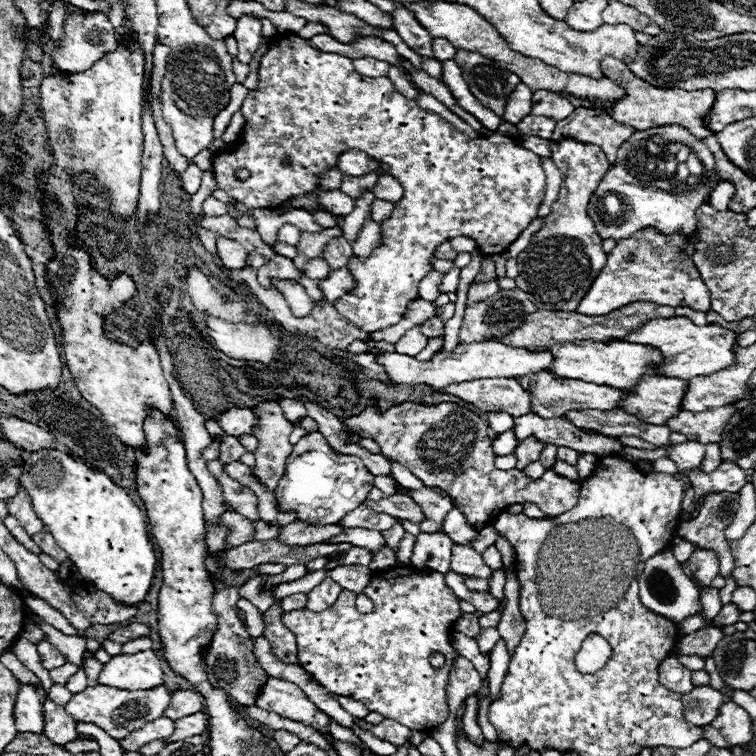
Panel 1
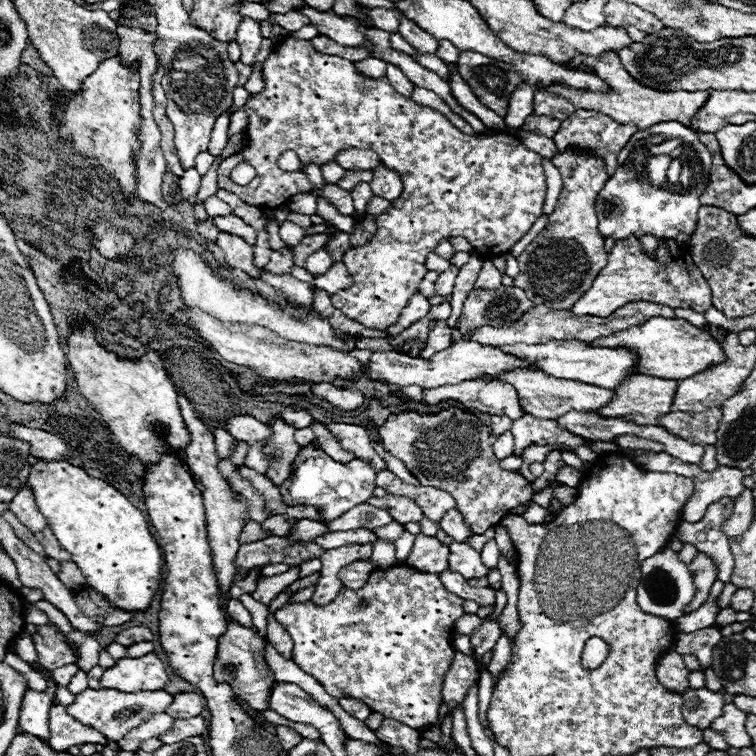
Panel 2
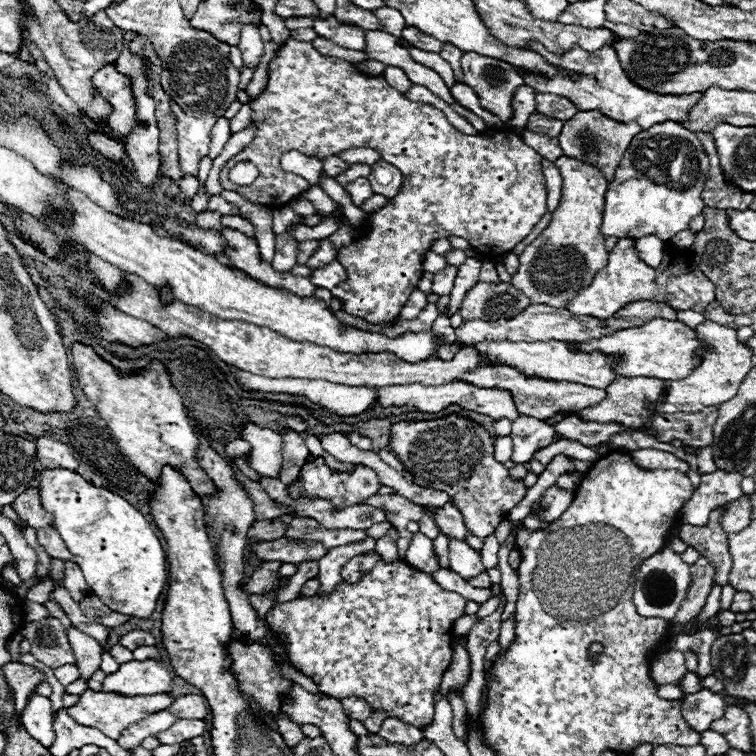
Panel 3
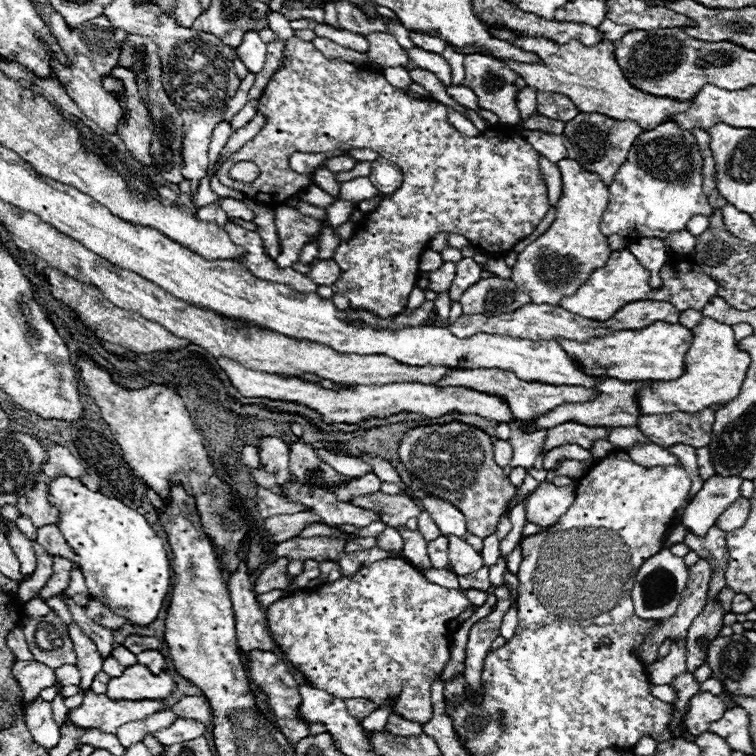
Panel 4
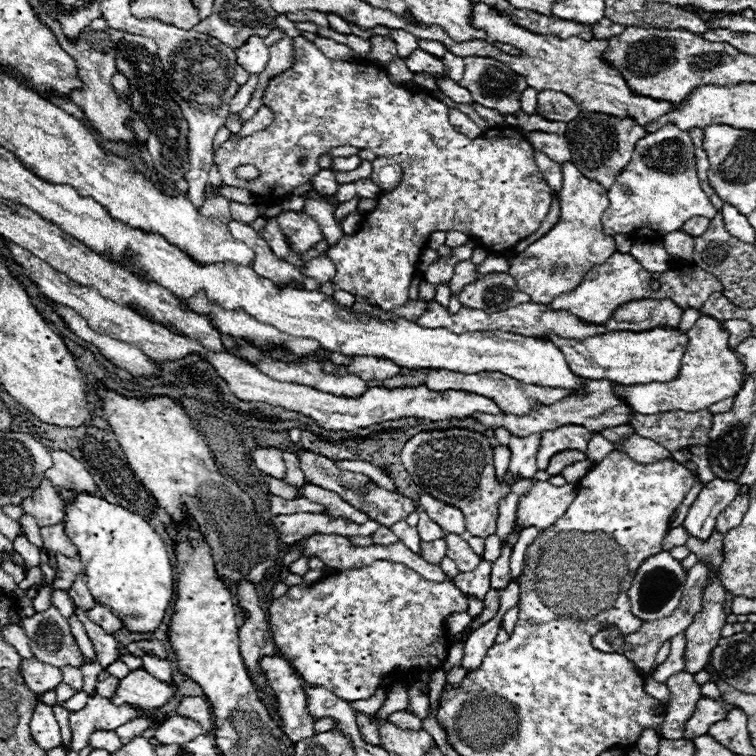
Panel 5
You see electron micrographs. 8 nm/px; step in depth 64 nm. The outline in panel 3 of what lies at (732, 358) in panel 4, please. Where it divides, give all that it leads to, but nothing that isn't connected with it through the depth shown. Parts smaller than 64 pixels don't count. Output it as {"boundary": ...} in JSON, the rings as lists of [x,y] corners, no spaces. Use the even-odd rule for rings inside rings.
{"boundary":[[[704,320],[700,326],[696,326],[696,332],[700,334],[700,338],[704,338],[704,342],[708,342],[712,346],[712,352],[706,352],[702,366],[692,370],[692,374],[688,378],[666,382],[666,400],[662,404],[658,404],[656,412],[662,412],[662,414],[702,412],[706,406],[720,406],[722,402],[736,396],[738,386],[750,372],[752,350],[748,350],[748,346],[742,346],[738,342],[736,330]]]}

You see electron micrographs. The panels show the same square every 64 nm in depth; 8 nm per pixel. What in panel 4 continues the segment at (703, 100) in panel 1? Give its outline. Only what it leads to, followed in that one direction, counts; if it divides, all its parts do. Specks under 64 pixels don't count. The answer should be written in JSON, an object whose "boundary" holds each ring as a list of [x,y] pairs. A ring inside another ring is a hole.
{"boundary":[[[494,28],[490,30],[496,34],[496,38],[504,38],[506,42],[514,42],[522,50],[532,50],[540,56],[540,64],[520,64],[508,60],[508,66],[516,74],[520,74],[528,86],[536,90],[552,90],[556,94],[568,94],[576,106],[580,106],[580,112],[600,112],[614,120],[634,120],[644,130],[650,130],[664,120],[670,120],[676,114],[682,114],[690,108],[692,100],[674,100],[674,98],[660,98],[646,94],[638,88],[634,88],[626,76],[622,74],[616,58],[614,58],[614,46],[610,40],[604,40],[600,46],[586,48],[580,42],[568,42],[568,46],[556,46],[554,42],[548,42],[546,38],[532,38],[532,36],[516,36],[510,30]]]}

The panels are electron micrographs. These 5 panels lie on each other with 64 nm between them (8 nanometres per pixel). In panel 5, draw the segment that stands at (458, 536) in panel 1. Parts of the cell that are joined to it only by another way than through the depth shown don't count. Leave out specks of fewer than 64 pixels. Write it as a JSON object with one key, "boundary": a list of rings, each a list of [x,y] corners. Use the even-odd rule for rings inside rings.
{"boundary":[[[428,494],[420,496],[418,506],[446,532],[446,534],[464,534],[466,532],[466,522],[464,522],[464,514],[454,508],[448,506],[446,502],[440,502]]]}

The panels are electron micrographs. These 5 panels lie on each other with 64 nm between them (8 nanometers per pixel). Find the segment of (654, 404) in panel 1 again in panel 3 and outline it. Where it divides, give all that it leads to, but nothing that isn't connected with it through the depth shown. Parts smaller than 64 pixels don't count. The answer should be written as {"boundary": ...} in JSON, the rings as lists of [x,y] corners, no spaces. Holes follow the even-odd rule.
{"boundary":[[[620,376],[620,378],[616,378],[616,382],[610,388],[606,388],[608,390],[608,398],[604,402],[600,402],[600,406],[592,406],[588,410],[580,410],[578,414],[584,420],[620,422],[624,426],[640,428],[654,416],[654,412],[648,408],[648,404],[660,402],[660,398],[664,394],[664,386],[666,386],[666,382],[658,380],[658,378],[624,378],[624,376]]]}

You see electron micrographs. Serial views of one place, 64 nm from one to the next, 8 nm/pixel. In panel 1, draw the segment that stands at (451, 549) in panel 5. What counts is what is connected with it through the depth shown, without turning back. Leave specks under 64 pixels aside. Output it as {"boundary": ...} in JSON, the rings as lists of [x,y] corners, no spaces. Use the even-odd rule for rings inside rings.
{"boundary":[[[454,544],[452,546],[452,562],[450,562],[450,570],[456,574],[464,574],[464,576],[474,576],[474,578],[492,578],[492,568],[488,568],[482,560],[482,554],[478,554],[472,546],[460,546]]]}

